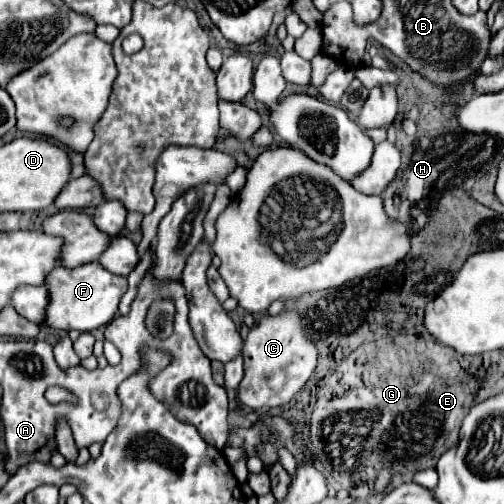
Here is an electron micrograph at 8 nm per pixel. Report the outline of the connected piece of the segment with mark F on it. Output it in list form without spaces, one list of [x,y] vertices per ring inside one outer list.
[[[87,263],[73,269],[51,269],[51,273],[47,273],[47,289],[51,293],[51,305],[47,307],[47,317],[43,321],[45,327],[65,331],[93,331],[107,325],[115,317],[119,299],[127,291],[127,279],[109,273],[97,263]]]

